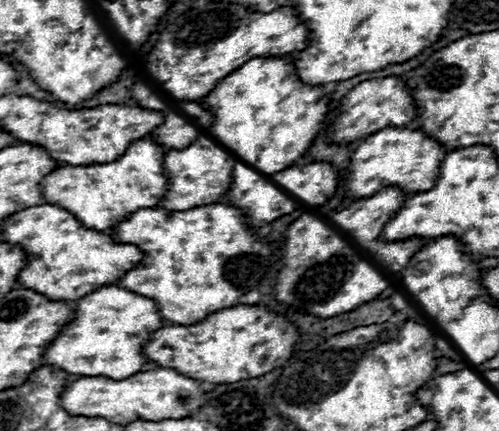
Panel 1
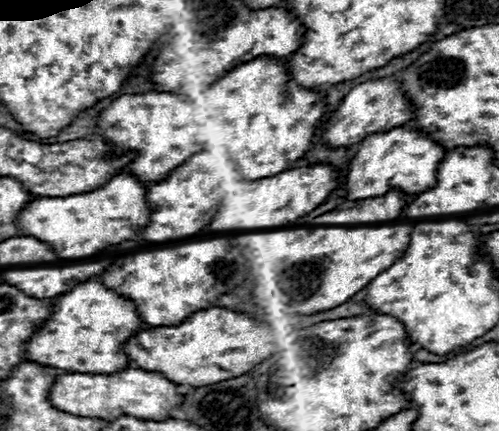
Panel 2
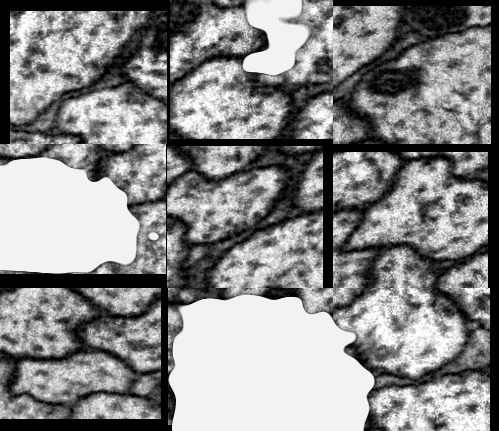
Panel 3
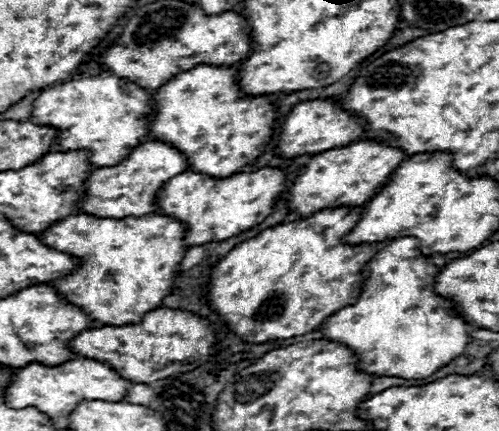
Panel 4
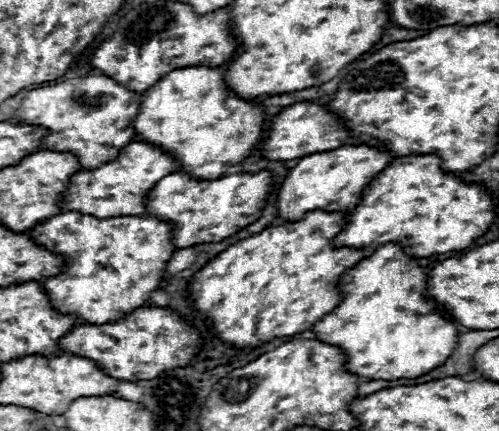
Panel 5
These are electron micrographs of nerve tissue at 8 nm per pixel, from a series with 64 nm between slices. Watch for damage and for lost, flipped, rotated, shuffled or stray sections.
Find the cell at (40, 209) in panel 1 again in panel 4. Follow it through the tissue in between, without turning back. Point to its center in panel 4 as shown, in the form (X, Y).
(0, 261)

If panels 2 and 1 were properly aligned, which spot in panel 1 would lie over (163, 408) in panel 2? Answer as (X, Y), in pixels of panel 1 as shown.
(169, 405)

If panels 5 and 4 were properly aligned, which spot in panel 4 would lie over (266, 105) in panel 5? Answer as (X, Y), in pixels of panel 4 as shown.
(266, 105)

